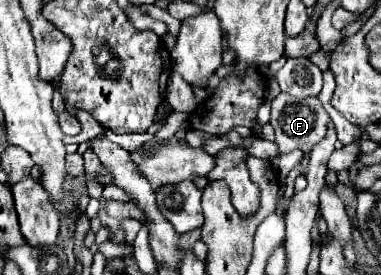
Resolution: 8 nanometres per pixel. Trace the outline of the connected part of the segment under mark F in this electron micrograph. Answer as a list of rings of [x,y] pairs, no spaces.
[[[278,94],[272,100],[272,116],[270,124],[276,132],[276,144],[282,154],[288,154],[292,150],[302,150],[310,152],[322,138],[324,138],[324,128],[330,122],[330,116],[326,114],[324,106],[320,104],[318,98],[308,98],[308,100],[292,100],[288,94]]]

